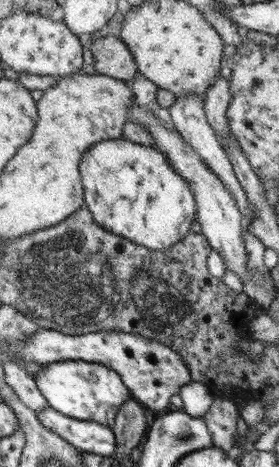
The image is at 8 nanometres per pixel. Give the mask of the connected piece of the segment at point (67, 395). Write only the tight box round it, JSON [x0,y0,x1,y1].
[33,361,131,428]

